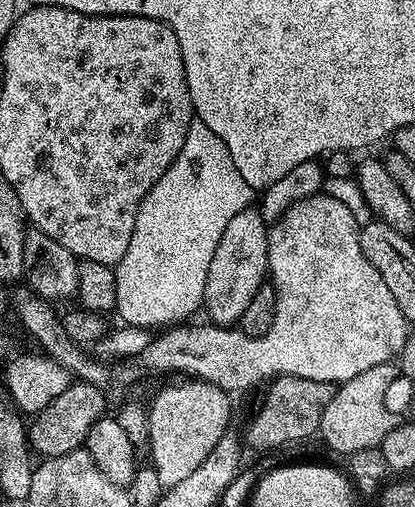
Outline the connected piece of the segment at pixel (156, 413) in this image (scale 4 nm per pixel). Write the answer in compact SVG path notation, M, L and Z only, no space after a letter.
M202 379L180 381L177 387L164 387L153 399L148 413L148 445L156 457L150 463L165 488L178 485L190 477L210 457L210 449L218 445L223 435L229 434L228 422L232 419L229 392Z

